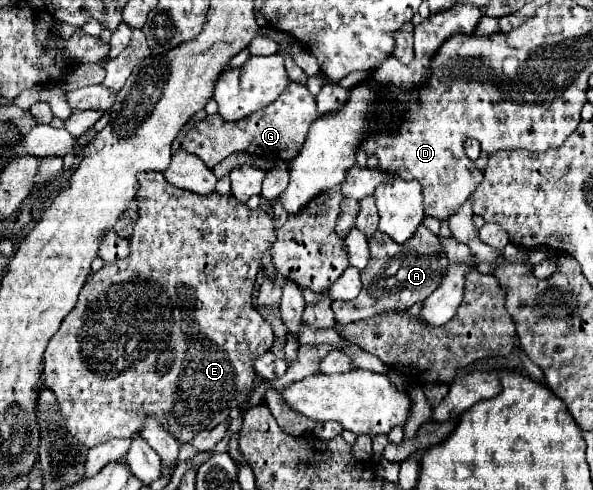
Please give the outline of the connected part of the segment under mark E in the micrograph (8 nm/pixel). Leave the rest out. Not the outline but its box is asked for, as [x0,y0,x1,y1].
[44,173,276,447]

